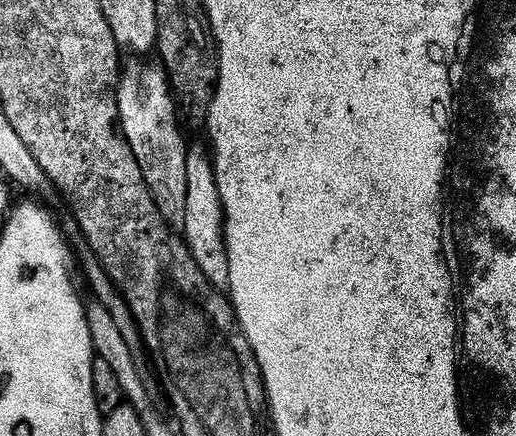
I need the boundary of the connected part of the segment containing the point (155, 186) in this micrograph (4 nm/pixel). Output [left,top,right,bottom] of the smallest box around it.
[113,64,189,224]

